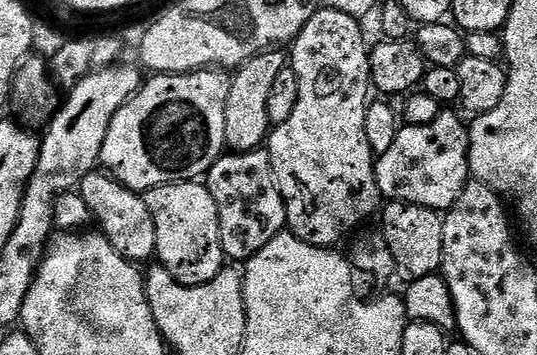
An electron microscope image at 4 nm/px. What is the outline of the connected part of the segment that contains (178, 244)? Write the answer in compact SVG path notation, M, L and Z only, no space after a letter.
M195 180L192 182L169 182L145 191L144 197L156 224L156 244L158 245L156 258L160 265L181 286L203 286L211 282L224 269L224 263L227 261L226 254L222 251L218 205L212 192L201 181Z

